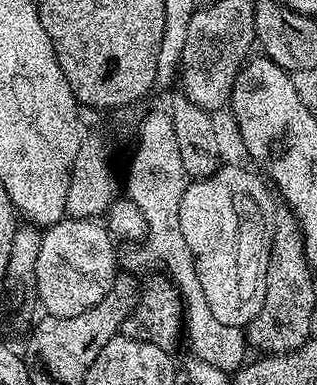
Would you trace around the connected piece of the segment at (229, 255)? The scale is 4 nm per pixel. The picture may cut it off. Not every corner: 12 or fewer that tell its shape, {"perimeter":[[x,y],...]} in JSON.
{"perimeter":[[223,163],[181,197],[214,318],[265,303],[271,231],[255,173]]}

